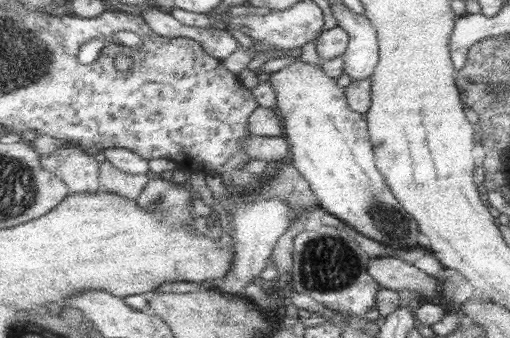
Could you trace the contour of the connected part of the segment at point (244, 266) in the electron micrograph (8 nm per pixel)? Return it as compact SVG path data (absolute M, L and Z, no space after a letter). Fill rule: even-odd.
M205 174L204 181L214 199L218 199L224 206L227 214L233 217L235 228L233 230L233 238L227 239L227 243L231 243L231 247L233 247L234 265L231 266L231 271L229 271L226 277L215 284L215 286L219 291L225 292L225 294L244 297L249 284L256 283L256 279L259 279L261 271L265 271L267 266L269 266L279 238L291 227L289 204L281 198L233 204L229 200L231 193L227 191L227 185L220 176Z

